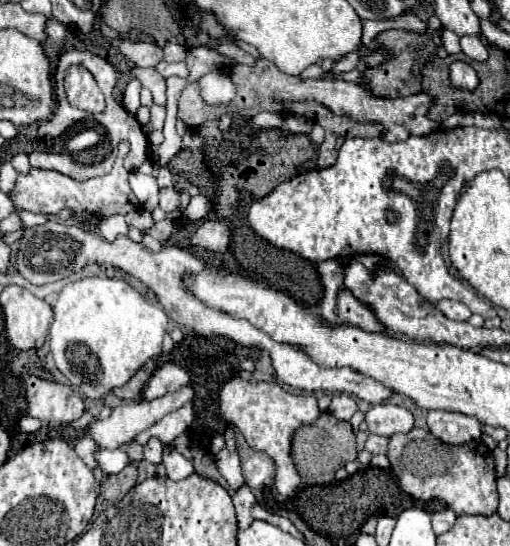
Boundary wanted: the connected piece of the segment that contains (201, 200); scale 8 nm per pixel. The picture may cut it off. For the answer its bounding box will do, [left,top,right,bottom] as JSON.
[182,195,211,221]

